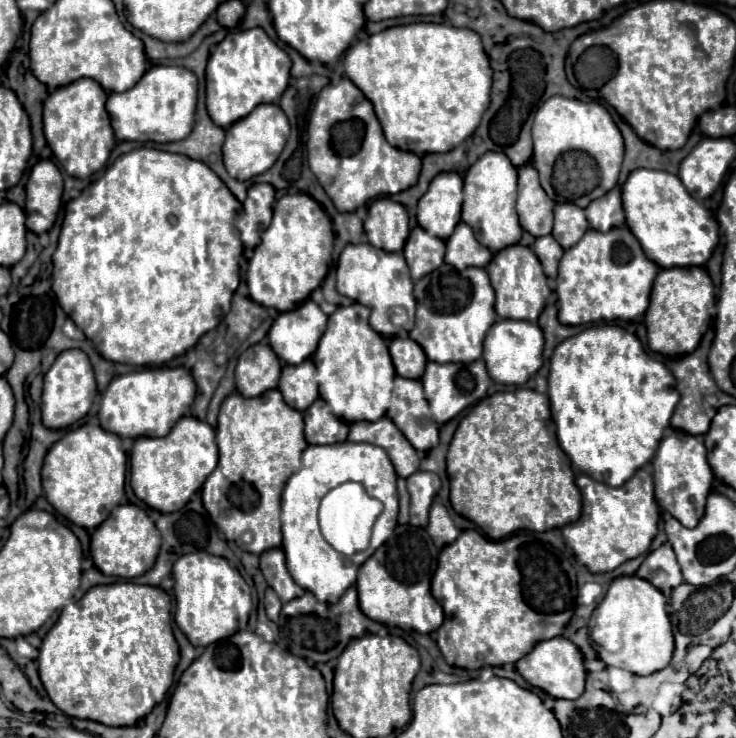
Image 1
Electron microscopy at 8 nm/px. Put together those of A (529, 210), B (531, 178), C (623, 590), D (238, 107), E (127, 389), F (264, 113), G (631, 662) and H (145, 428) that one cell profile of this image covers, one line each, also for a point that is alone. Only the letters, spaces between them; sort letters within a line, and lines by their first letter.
A B
C G
D
E H
F

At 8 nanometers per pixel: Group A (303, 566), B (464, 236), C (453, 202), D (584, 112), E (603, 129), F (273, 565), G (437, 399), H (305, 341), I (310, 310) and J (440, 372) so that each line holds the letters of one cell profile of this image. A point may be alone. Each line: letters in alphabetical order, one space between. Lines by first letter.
A
B
C
D E
F
G J
H I

